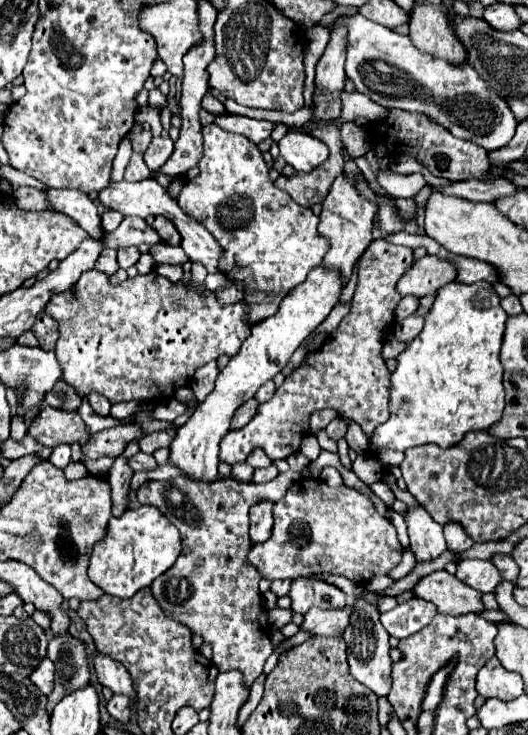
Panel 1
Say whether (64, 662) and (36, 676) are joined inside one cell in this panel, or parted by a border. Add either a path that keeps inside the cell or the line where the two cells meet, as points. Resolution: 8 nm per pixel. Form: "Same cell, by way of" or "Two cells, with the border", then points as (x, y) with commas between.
Two cells, with the border (46, 695), (49, 695), (53, 691), (55, 675), (55, 665), (53, 664), (53, 662), (51, 662), (51, 659), (47, 657)

